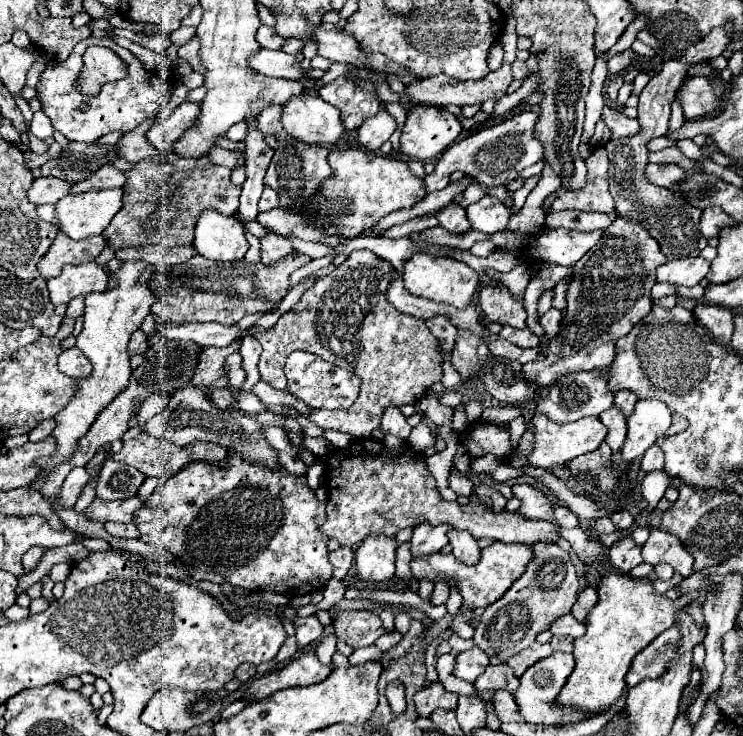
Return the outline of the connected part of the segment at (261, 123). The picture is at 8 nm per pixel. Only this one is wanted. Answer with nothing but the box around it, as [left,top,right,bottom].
[258,105,286,139]

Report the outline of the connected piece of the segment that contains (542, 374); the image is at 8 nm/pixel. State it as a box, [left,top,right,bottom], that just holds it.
[522,215,668,387]

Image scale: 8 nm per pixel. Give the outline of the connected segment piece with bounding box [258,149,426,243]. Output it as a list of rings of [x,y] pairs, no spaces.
[[[334,149],[328,155],[332,175],[322,181],[320,189],[308,199],[302,209],[276,207],[272,211],[258,213],[258,223],[270,233],[284,237],[298,237],[302,241],[324,243],[328,237],[352,239],[368,231],[384,215],[412,207],[424,195],[424,181],[414,177],[406,161],[388,159],[360,149]]]

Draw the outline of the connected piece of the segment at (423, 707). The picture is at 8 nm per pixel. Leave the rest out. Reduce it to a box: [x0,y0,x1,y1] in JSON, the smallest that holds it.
[414,681,458,717]

